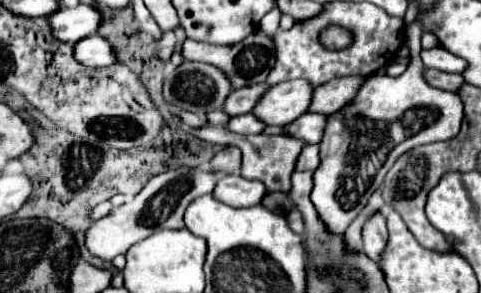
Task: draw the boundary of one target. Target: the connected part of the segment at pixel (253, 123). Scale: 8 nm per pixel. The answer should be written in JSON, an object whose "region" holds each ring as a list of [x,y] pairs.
{"region":[[[253,113],[231,117],[227,127],[229,127],[229,131],[239,133],[239,135],[255,135],[265,129],[265,125],[261,121],[257,121],[257,117],[253,117]]]}

